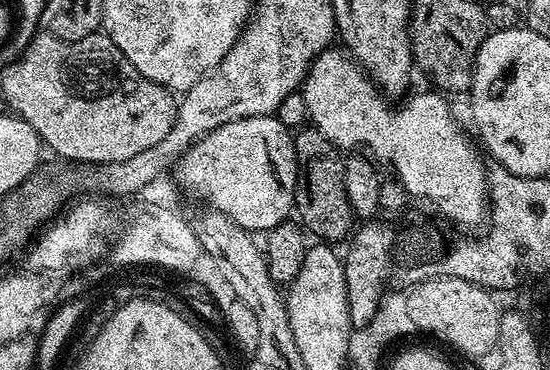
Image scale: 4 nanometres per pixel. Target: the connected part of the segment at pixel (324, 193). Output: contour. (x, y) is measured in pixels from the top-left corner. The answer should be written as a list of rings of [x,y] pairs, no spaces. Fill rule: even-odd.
[[[309,124],[298,129],[293,137],[293,147],[295,148],[297,162],[296,192],[294,194],[294,209],[300,223],[310,234],[315,234],[316,239],[333,242],[335,238],[346,234],[352,229],[353,211],[345,192],[344,182],[344,159],[341,157],[337,147],[330,144],[323,132],[319,132],[316,126]]]

